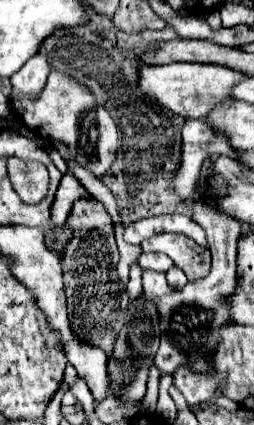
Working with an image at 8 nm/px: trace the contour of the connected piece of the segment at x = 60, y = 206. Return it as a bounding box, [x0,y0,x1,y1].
[51,172,89,224]

